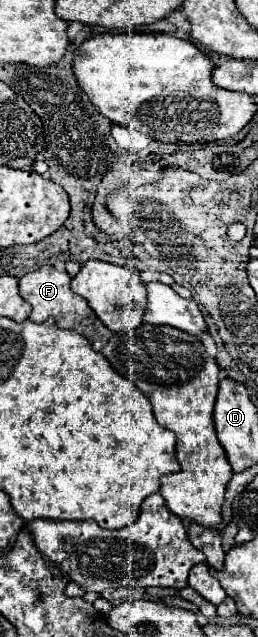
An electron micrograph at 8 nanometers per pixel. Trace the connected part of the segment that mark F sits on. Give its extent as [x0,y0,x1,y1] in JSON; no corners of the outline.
[19,266,111,352]

